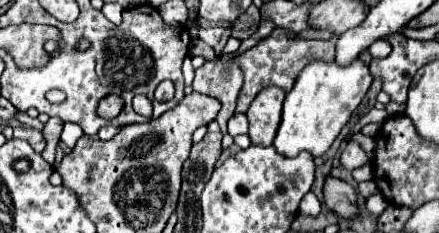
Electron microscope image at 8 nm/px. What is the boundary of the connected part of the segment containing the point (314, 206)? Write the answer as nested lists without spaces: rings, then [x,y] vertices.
[[[309,191],[309,193],[303,197],[303,201],[301,201],[299,213],[301,213],[301,215],[311,215],[311,217],[315,217],[319,211],[321,211],[319,199],[317,199],[317,195],[315,195],[313,191]]]

